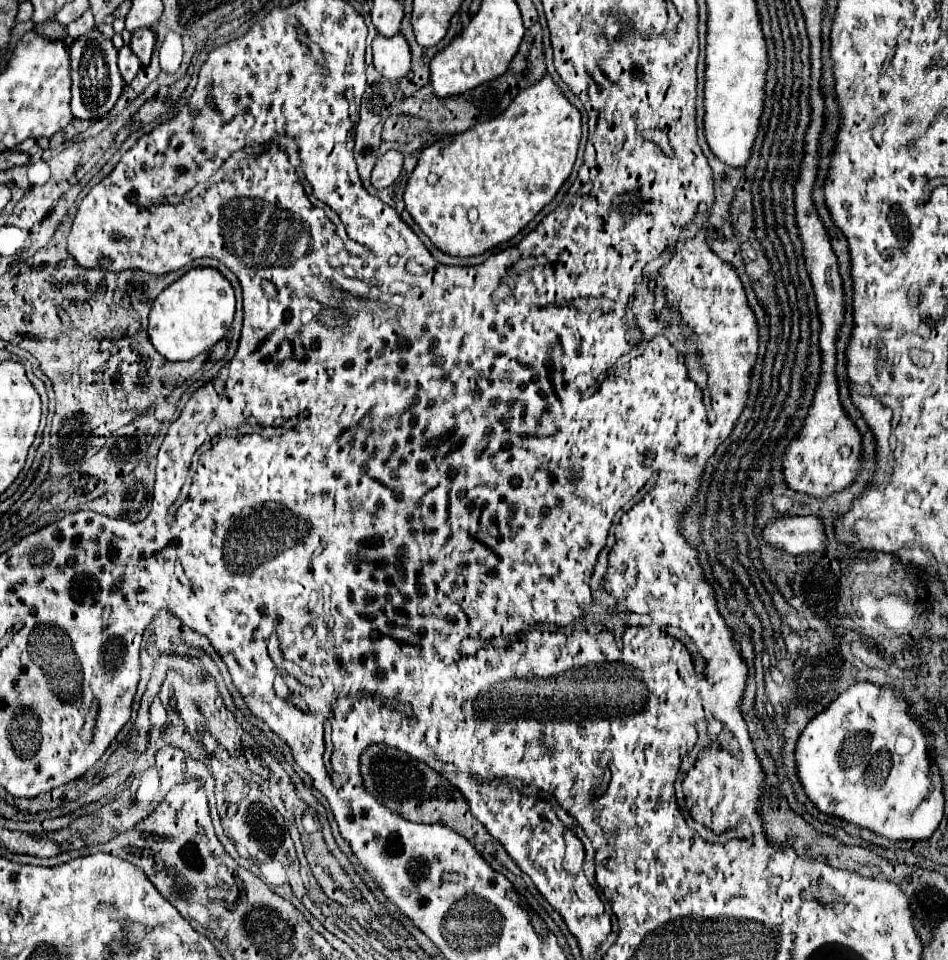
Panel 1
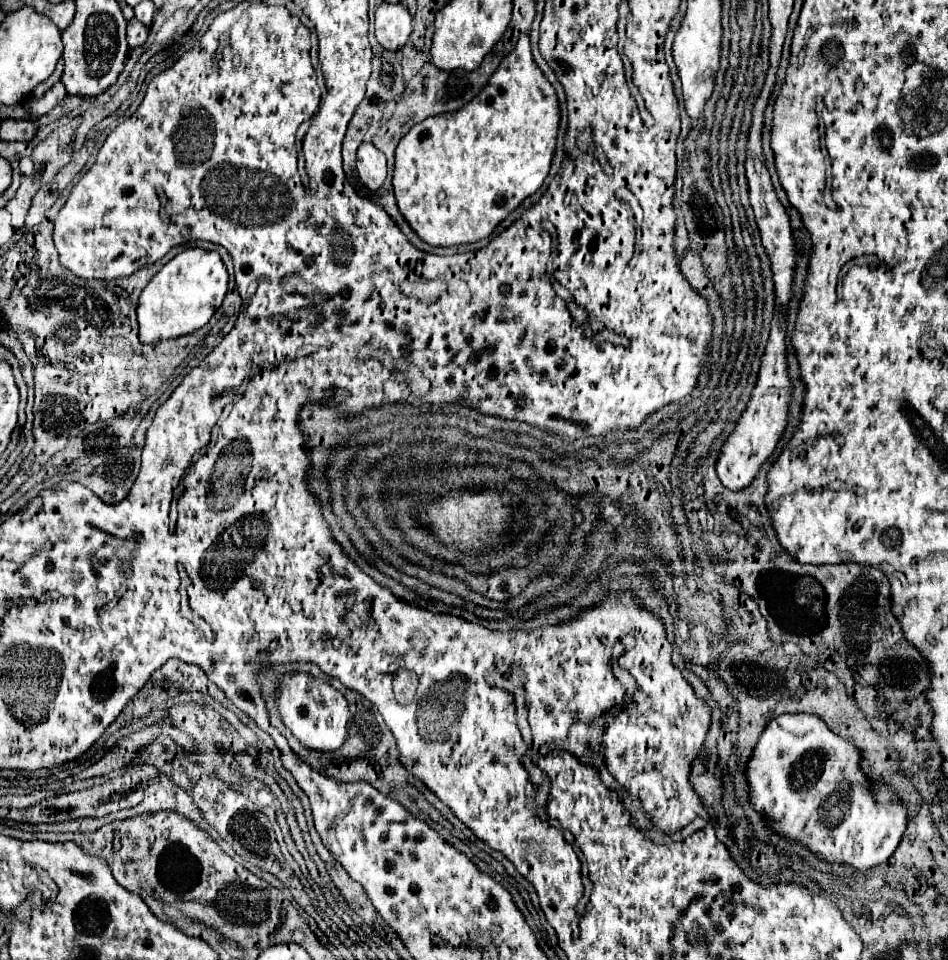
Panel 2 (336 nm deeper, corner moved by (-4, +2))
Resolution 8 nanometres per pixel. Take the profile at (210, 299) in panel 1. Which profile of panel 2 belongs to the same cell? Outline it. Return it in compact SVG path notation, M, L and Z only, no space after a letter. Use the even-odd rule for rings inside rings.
M190 247L172 257L142 289L138 299L138 337L142 343L174 339L204 327L228 291L228 271L216 251Z

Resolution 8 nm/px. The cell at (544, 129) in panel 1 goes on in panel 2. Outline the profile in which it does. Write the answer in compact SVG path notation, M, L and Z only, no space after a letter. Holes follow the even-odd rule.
M520 35L516 47L504 55L486 87L468 105L460 111L428 117L400 139L392 185L402 217L424 243L434 247L474 243L488 237L508 213L544 183L556 147L558 121L560 109L554 87L534 63L528 35Z

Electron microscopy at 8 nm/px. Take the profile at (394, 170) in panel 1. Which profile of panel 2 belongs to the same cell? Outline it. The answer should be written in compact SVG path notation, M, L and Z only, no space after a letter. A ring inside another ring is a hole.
M362 143L358 147L356 171L370 191L378 191L386 179L386 157L372 143Z

